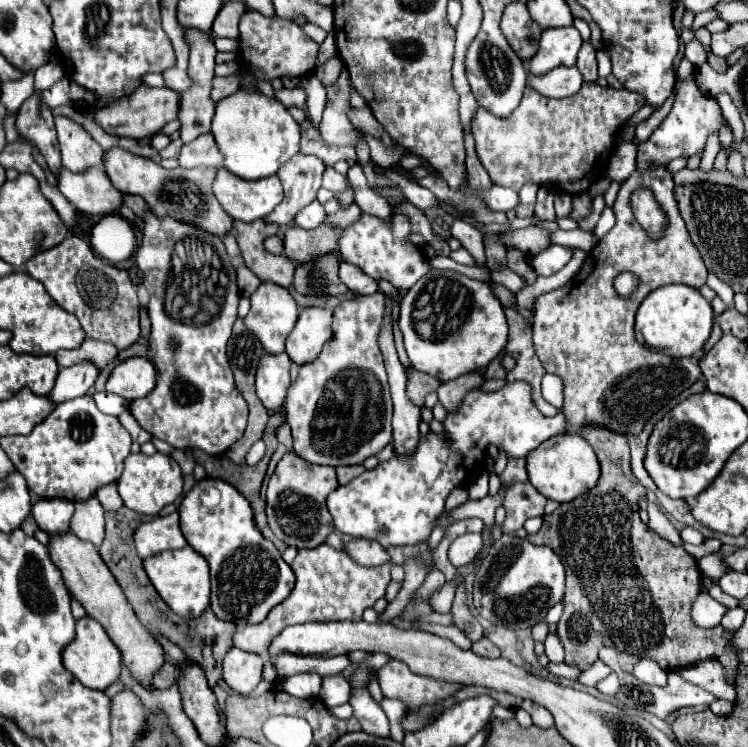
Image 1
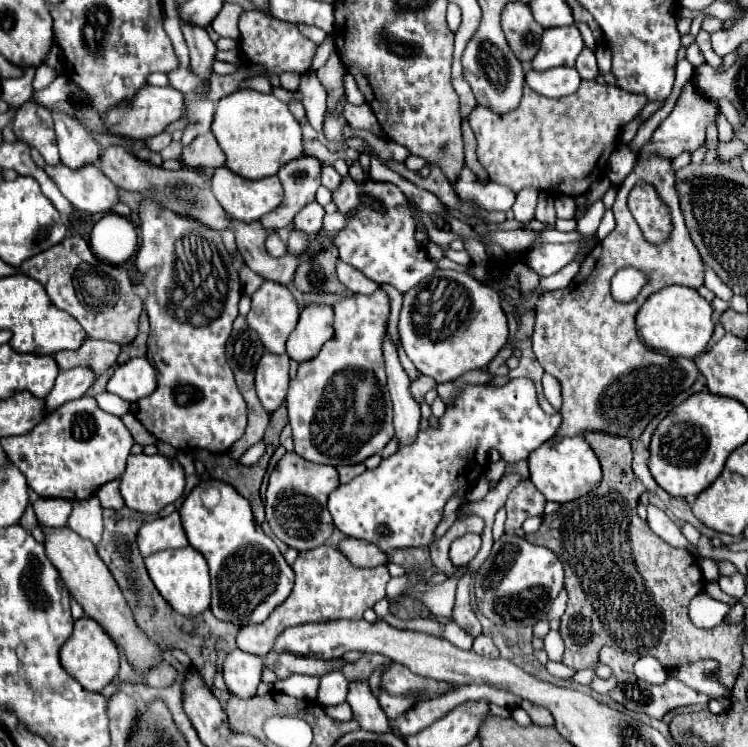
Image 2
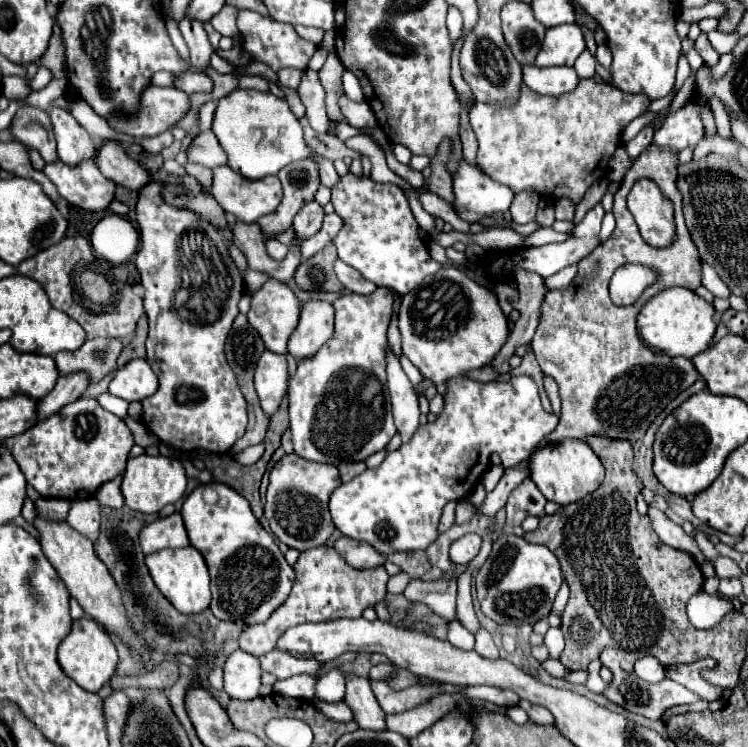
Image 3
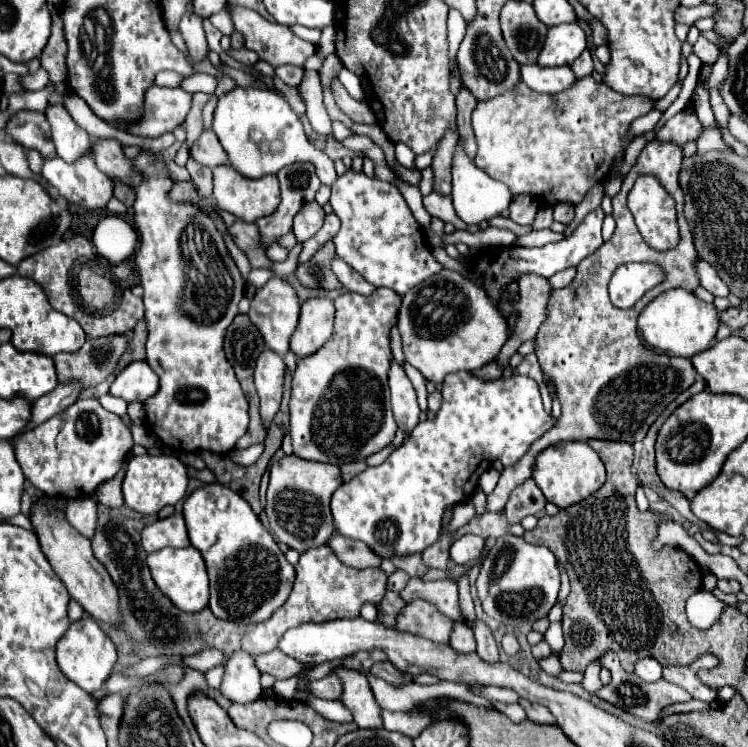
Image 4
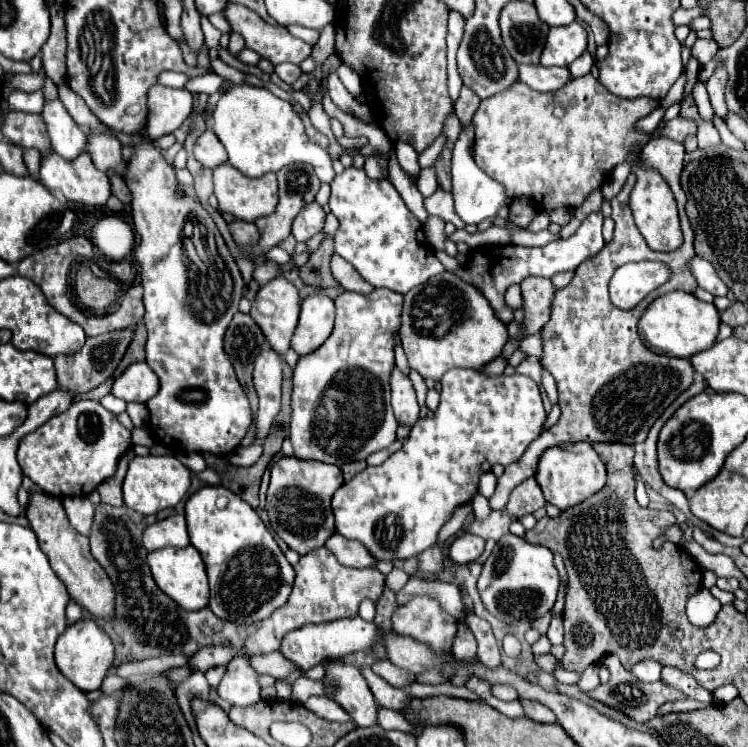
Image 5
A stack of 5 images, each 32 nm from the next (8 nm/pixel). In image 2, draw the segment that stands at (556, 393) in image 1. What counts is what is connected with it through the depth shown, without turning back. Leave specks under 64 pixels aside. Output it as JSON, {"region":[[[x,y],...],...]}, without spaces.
{"region":[[[544,376],[542,378],[542,386],[544,386],[544,395],[556,412],[560,412],[562,406],[562,396],[560,396],[560,382],[554,376]]]}

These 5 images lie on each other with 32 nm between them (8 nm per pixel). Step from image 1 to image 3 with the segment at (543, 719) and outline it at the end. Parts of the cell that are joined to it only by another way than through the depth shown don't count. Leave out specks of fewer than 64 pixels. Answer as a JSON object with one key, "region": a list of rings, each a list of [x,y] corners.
{"region":[[[520,700],[520,706],[526,710],[526,714],[528,714],[528,718],[530,718],[532,722],[536,722],[536,724],[554,724],[550,710],[546,710],[544,706],[530,704],[528,700]]]}

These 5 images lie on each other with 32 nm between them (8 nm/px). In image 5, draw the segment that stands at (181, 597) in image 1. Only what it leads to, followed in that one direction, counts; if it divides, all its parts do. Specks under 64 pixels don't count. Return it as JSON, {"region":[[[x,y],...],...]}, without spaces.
{"region":[[[188,546],[184,550],[174,550],[174,548],[164,548],[164,550],[156,550],[148,554],[148,564],[152,570],[152,576],[158,584],[158,588],[168,594],[176,604],[180,604],[180,608],[188,608],[188,610],[200,610],[208,606],[208,578],[206,578],[206,566],[204,560],[200,556],[200,552],[196,552],[194,546]]]}

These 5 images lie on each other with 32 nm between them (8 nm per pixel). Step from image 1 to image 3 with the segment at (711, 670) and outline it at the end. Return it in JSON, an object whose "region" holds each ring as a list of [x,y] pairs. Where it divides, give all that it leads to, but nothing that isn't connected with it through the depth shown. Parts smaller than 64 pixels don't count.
{"region":[[[706,657],[692,664],[684,664],[684,666],[670,666],[666,668],[666,678],[674,680],[682,686],[686,686],[688,690],[692,690],[694,694],[698,694],[702,700],[712,702],[712,700],[720,700],[722,696],[722,688],[716,688],[712,684],[708,684],[706,680],[702,680],[700,670],[703,668],[713,669],[717,666],[717,661],[713,658]]]}

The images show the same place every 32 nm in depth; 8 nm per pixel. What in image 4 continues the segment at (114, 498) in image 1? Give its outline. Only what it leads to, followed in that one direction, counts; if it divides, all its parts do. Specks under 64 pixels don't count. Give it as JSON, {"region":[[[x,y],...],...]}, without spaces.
{"region":[[[132,454],[126,456],[120,472],[112,480],[106,480],[104,484],[100,484],[100,488],[96,490],[100,504],[110,506],[110,508],[116,508],[116,506],[122,506],[124,504],[124,500],[122,500],[122,480],[124,480],[124,472],[126,472],[126,464],[128,464],[130,456]]]}

